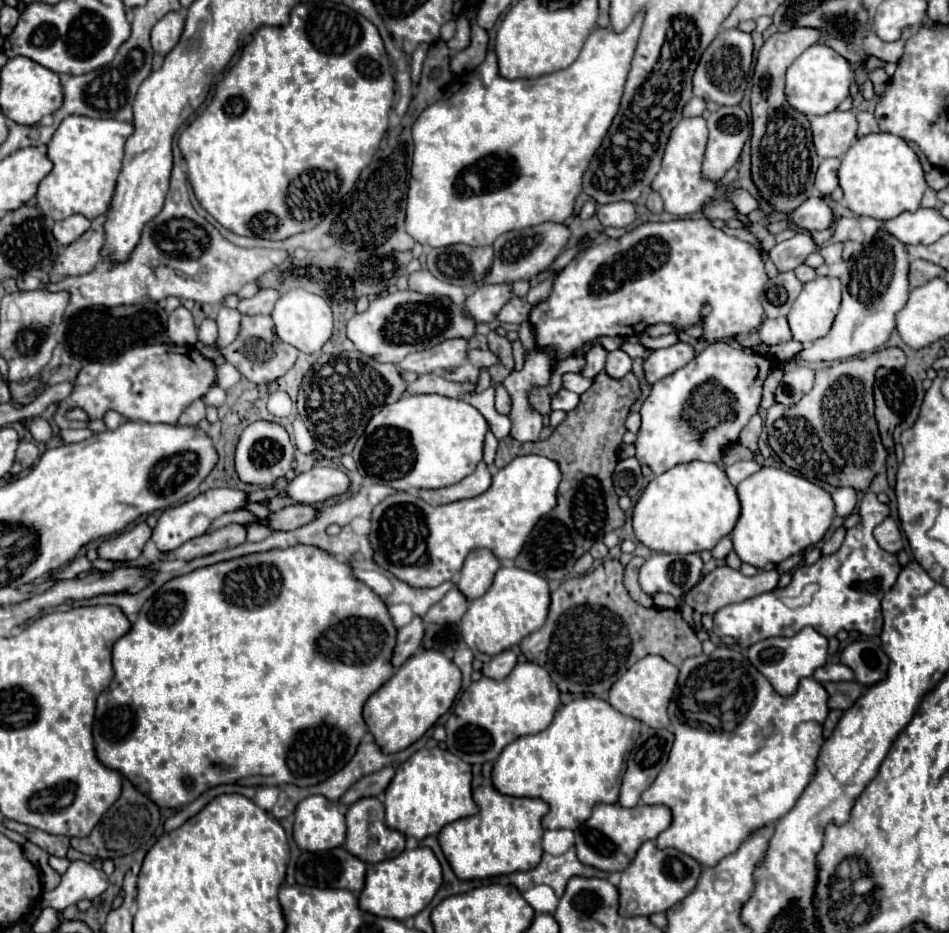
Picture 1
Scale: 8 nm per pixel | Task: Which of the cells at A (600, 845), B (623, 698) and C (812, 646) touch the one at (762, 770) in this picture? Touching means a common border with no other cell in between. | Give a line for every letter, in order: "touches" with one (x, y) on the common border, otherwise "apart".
A: touches (668, 808)
B: touches (671, 696)
C: touches (770, 682)

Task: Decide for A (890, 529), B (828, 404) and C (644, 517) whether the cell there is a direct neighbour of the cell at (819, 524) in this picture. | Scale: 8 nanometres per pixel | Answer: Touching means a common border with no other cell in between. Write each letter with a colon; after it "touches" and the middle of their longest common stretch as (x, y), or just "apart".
A: apart
B: touches (799, 474)
C: touches (740, 510)

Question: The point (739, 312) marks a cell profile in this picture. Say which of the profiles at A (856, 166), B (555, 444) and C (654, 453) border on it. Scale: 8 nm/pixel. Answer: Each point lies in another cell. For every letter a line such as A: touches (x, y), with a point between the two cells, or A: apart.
A: apart
B: touches (522, 441)
C: touches (715, 340)

